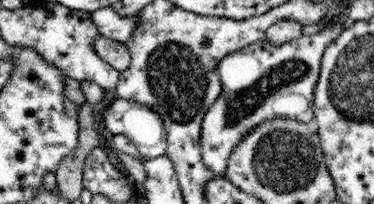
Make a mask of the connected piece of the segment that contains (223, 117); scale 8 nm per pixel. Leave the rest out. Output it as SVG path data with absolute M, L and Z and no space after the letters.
M335 25L331 29L325 29L323 33L317 33L311 37L303 35L297 41L289 41L283 45L271 45L267 39L261 39L253 45L247 45L247 49L231 53L219 61L217 73L221 77L223 91L221 91L219 99L205 113L203 131L201 131L203 165L207 167L207 171L223 177L227 171L227 165L231 161L231 153L235 151L239 141L243 141L243 137L247 133L251 133L251 129L257 129L257 125L261 125L263 121L269 121L275 117L289 119L289 121L303 121L303 123L313 121L313 117L315 117L315 113L313 113L313 109L315 109L315 85L317 85L319 75L321 75L321 59L323 59L327 45L331 45L331 41L335 41L341 33L343 33L343 27Z

